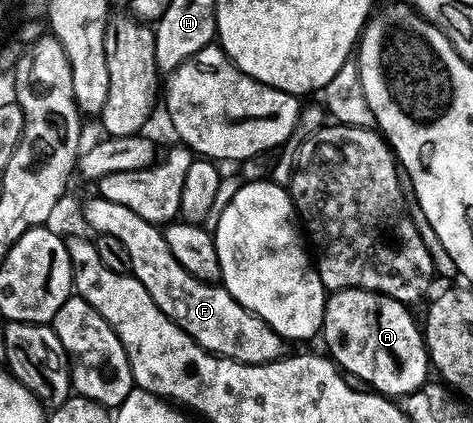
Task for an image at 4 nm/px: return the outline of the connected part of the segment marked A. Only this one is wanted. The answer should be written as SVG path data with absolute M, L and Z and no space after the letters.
M349 287L343 291L332 291L326 297L320 339L326 342L325 350L329 358L333 359L347 376L355 380L363 379L366 382L363 384L377 394L387 397L407 397L425 386L428 382L426 374L431 374L432 371L423 328L419 320L417 323L410 316L410 311L411 308L407 304L375 291L365 291L355 287Z

